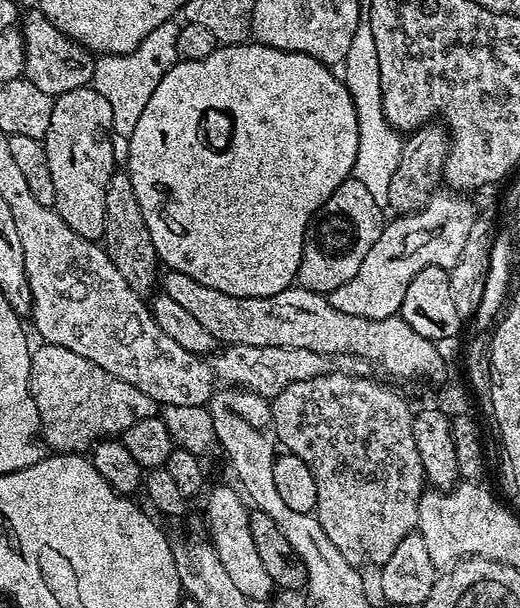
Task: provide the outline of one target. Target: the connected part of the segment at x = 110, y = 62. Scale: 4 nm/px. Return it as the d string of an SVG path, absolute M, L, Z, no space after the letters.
M176 21L158 25L131 53L100 55L95 62L92 86L109 103L113 111L112 133L121 140L131 138L137 128L138 117L145 110L149 97L161 78L179 60L177 36L180 25Z

